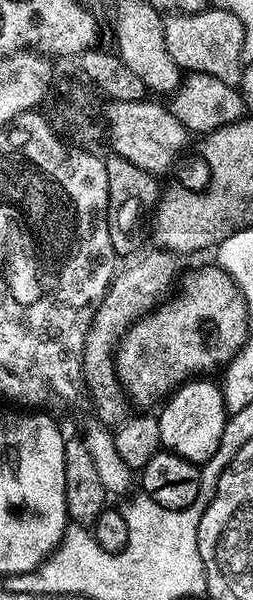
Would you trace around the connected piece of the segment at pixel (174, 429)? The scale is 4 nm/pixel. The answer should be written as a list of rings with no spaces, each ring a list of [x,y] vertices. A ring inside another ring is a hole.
[[[200,378],[182,384],[161,405],[162,412],[157,413],[162,448],[199,466],[208,463],[212,454],[216,454],[228,419],[221,387],[217,383],[209,384],[208,381]]]

